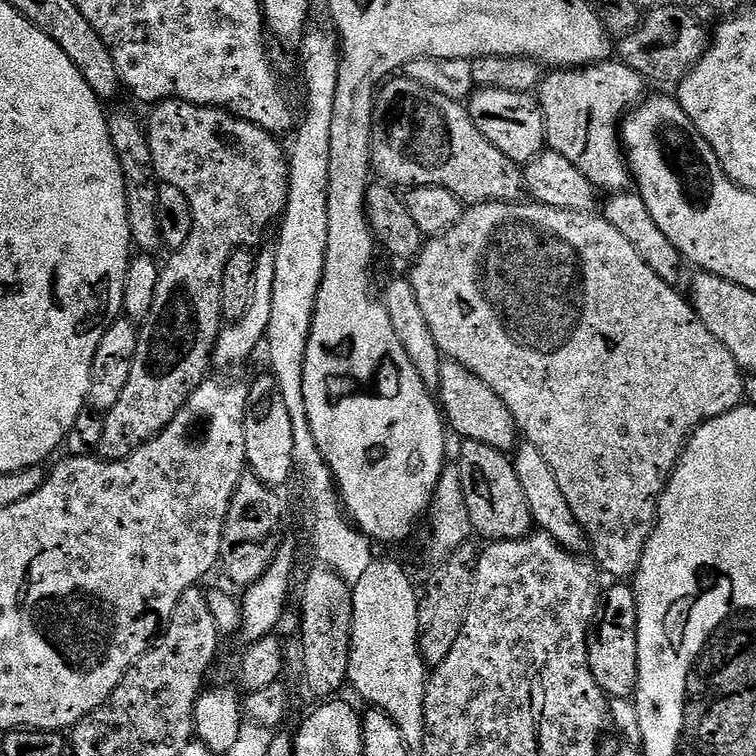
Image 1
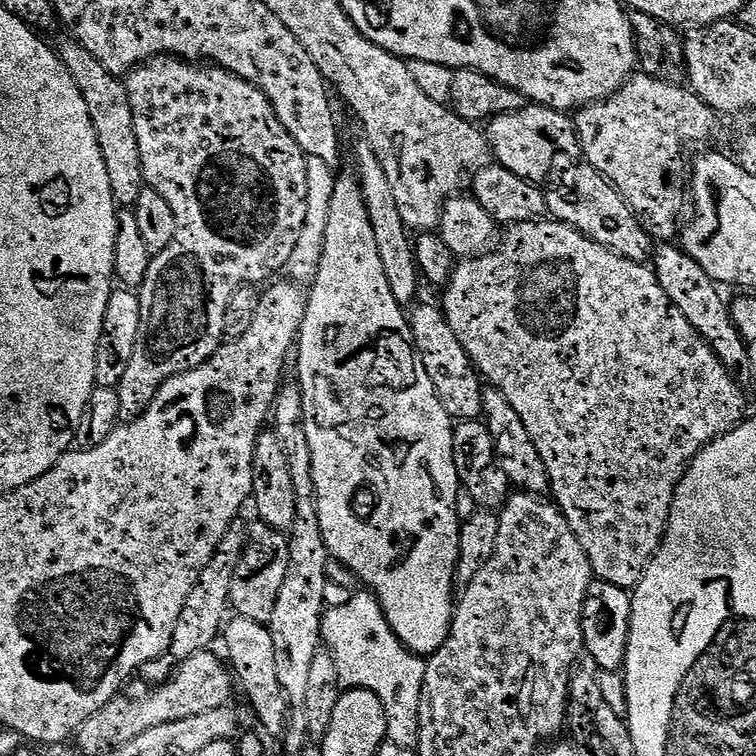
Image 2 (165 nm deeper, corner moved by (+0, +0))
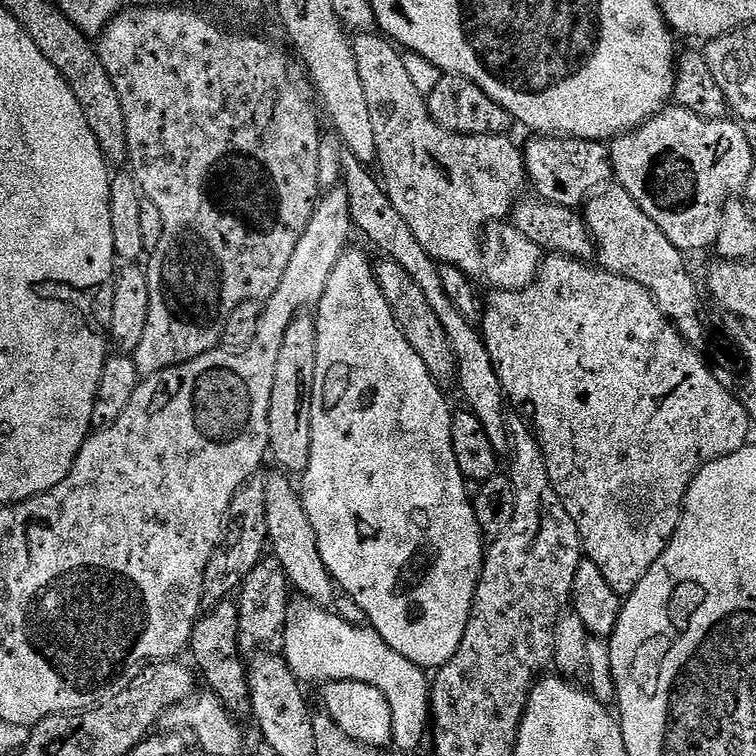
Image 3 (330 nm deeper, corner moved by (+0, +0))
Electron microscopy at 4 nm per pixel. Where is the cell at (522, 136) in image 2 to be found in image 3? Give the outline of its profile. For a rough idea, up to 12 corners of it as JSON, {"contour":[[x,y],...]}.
{"contour":[[601,141],[523,149],[539,199],[574,210],[613,181]]}

